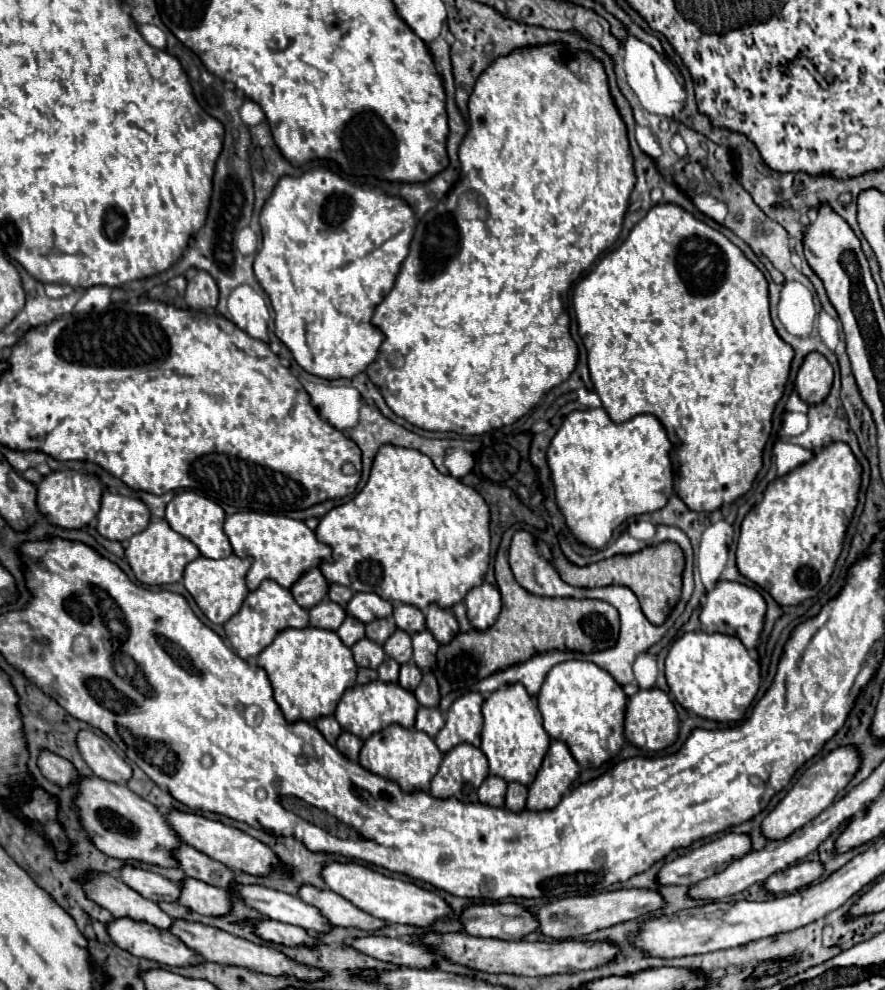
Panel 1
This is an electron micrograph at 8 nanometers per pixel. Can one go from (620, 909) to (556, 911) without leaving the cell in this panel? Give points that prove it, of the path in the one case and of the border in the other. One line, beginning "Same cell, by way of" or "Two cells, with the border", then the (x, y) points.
Same cell, by way of (588, 908)

